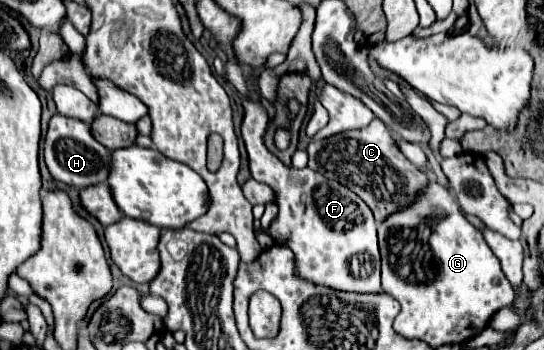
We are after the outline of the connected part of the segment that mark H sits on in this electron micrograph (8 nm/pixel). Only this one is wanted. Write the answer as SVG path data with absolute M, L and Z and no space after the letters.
M54 115L48 123L48 133L44 139L44 163L56 181L62 181L76 189L84 189L88 185L106 181L110 169L110 149L94 141L94 137L90 135L90 125L86 125L84 121Z

